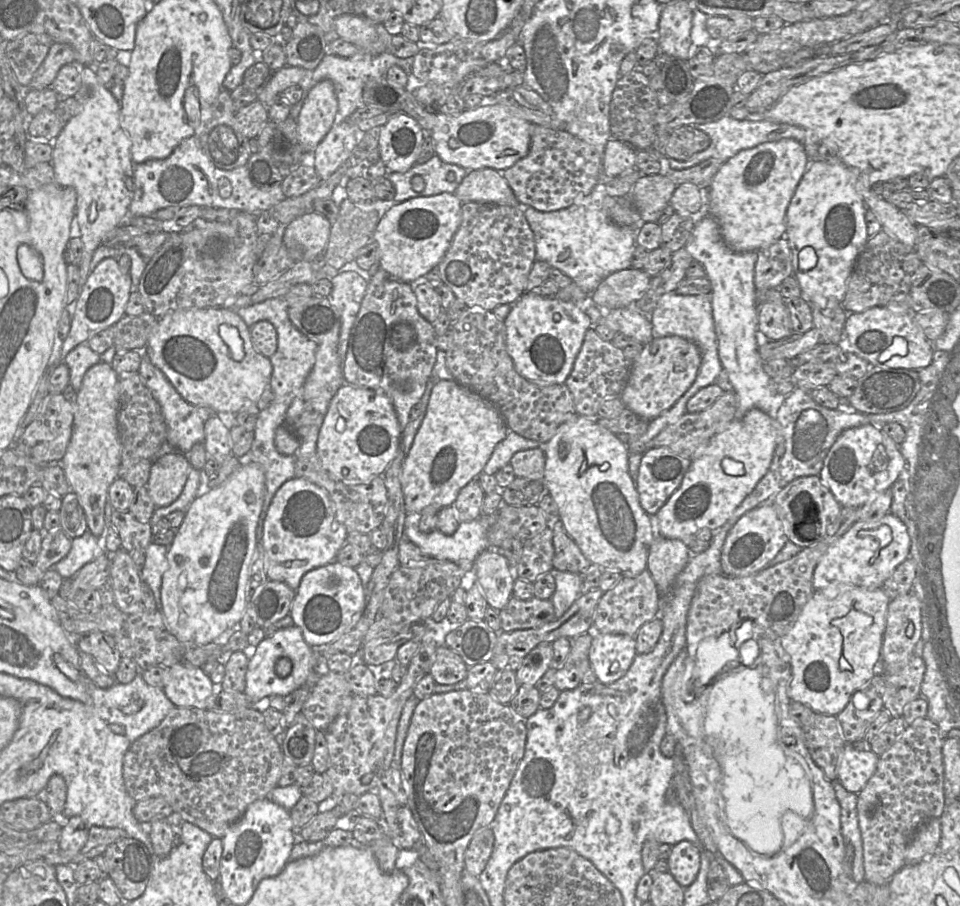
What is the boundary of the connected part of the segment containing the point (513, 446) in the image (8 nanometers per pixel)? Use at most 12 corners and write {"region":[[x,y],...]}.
{"region":[[509,431],[483,472],[495,475],[516,452],[544,445]]}

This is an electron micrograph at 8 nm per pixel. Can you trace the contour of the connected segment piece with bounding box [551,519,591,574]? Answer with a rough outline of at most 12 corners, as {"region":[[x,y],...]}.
{"region":[[560,519],[551,527],[553,568],[577,574],[591,563]]}

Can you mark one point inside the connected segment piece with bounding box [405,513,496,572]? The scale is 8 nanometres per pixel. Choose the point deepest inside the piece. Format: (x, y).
(471, 538)

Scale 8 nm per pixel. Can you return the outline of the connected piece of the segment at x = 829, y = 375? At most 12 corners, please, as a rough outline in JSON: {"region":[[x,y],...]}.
{"region":[[808,362],[792,375],[795,388],[811,392],[836,376],[833,362]]}

